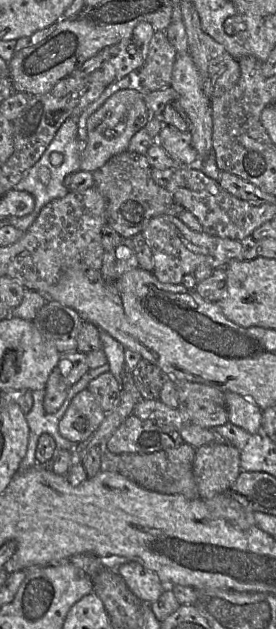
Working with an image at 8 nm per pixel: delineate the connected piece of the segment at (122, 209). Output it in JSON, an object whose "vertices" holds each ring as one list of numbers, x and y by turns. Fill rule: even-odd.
{"vertices":[[126,150,114,155,93,174,94,186,106,200,107,224,123,238,142,233,151,219,159,215,178,215,185,210,172,194,154,182,152,167,145,155]]}

